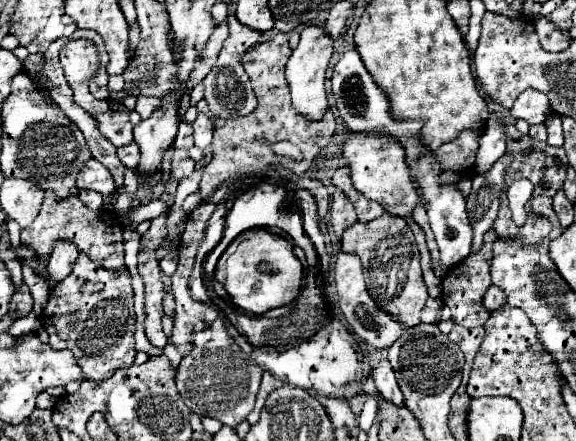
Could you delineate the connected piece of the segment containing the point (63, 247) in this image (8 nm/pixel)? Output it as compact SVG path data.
M67 240L55 242L53 256L49 258L49 264L47 264L51 288L55 288L59 282L63 282L71 274L77 256L79 256L79 252L77 252L75 244L67 244Z

